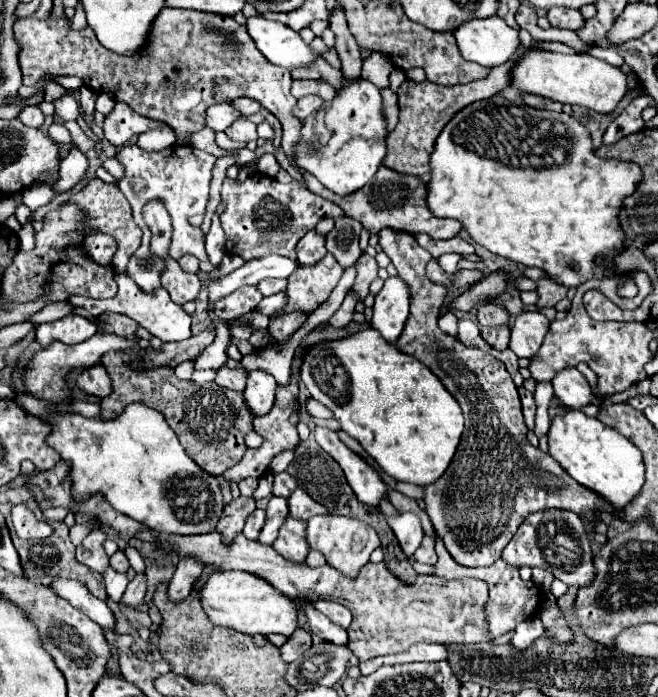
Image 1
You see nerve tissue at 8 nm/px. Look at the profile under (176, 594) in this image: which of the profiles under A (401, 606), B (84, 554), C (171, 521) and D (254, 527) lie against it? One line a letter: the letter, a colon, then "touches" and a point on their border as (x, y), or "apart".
A: touches (195, 558)
B: apart
C: apart
D: apart

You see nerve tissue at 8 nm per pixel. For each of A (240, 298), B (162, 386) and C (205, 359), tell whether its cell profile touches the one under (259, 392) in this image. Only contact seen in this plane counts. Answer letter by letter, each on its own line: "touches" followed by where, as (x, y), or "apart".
A: apart
B: touches (246, 405)
C: apart

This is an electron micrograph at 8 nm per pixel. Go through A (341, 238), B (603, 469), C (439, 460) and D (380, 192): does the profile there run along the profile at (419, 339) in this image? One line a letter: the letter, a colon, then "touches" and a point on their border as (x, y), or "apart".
A: apart
B: touches (580, 483)
C: touches (453, 398)
D: touches (397, 230)

